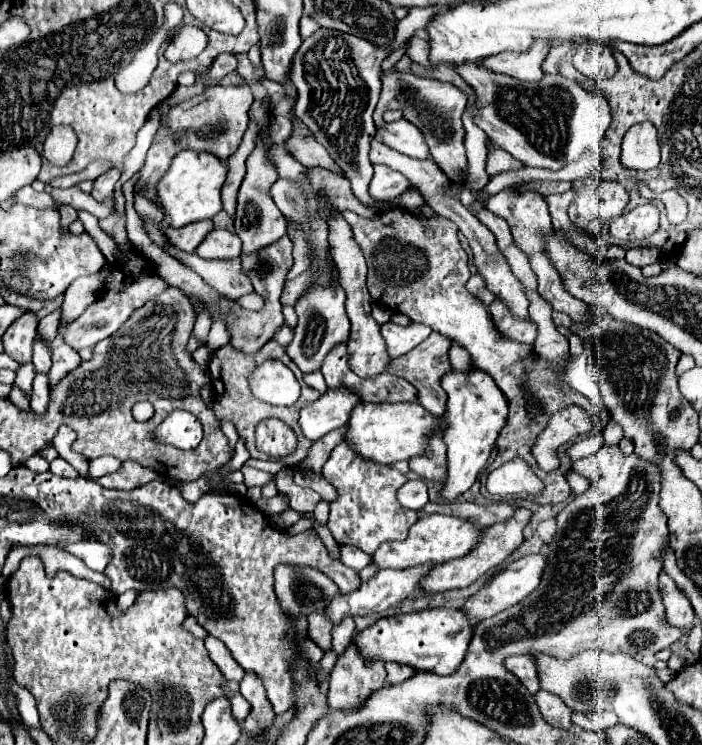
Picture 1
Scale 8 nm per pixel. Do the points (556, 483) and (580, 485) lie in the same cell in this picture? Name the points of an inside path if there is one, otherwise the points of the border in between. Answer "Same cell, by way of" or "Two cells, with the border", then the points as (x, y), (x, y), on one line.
Two cells, with the border (572, 469), (566, 472), (565, 477), (566, 482), (568, 482), (568, 484), (570, 485), (573, 494)

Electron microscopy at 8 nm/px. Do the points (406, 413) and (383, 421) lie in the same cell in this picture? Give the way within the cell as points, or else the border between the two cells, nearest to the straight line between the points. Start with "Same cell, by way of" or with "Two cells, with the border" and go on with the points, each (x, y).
Same cell, by way of (394, 419)

